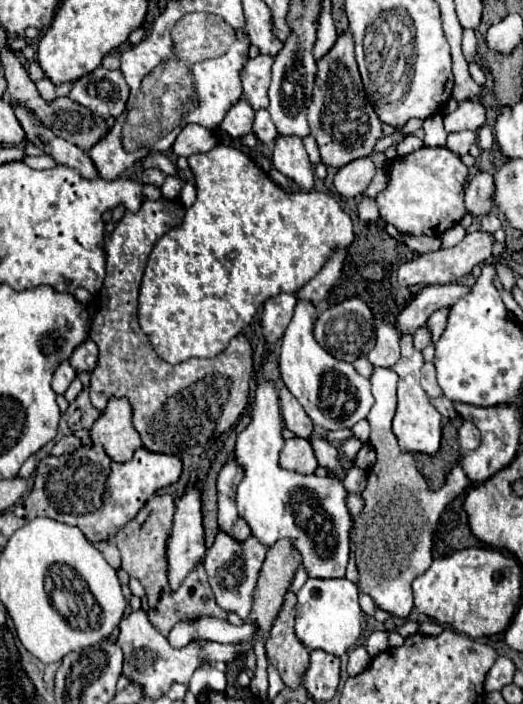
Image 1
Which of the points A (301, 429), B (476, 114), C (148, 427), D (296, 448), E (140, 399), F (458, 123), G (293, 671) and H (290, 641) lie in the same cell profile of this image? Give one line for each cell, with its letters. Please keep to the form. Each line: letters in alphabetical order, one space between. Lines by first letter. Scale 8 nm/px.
A
B F
C E
D
G H

